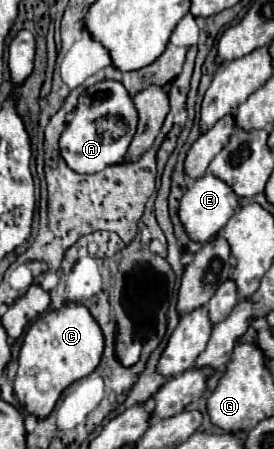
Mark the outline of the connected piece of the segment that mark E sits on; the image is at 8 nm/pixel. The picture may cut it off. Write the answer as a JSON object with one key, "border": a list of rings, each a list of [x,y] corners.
{"border":[[[207,173],[201,179],[197,179],[193,187],[183,195],[179,205],[179,219],[191,241],[207,243],[225,227],[229,217],[235,213],[237,205],[239,205],[239,199],[231,195],[231,189],[221,179],[215,179],[211,173]]]}

